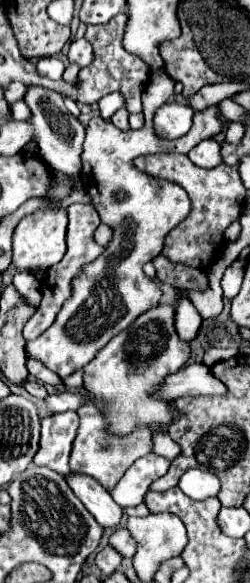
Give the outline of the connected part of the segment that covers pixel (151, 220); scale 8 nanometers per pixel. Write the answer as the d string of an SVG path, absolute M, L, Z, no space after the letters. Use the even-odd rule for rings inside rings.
M164 71L148 83L142 95L144 127L138 131L120 131L110 121L100 117L92 117L86 127L82 183L100 215L100 221L106 223L114 233L104 251L92 263L84 265L80 275L76 275L72 281L72 295L64 301L52 327L46 329L38 339L26 343L28 357L42 361L60 377L68 377L90 363L114 335L124 331L138 315L158 305L162 297L162 289L156 281L146 279L142 267L160 253L164 235L190 215L192 205L182 187L148 177L134 167L134 159L140 155L166 151L188 154L200 141L214 137L222 129L218 107L208 107L194 112L192 129L184 137L176 141L160 139L154 133L153 117L157 108L174 94L174 86L175 81ZM118 189L128 193L126 201L114 201L114 193Z

